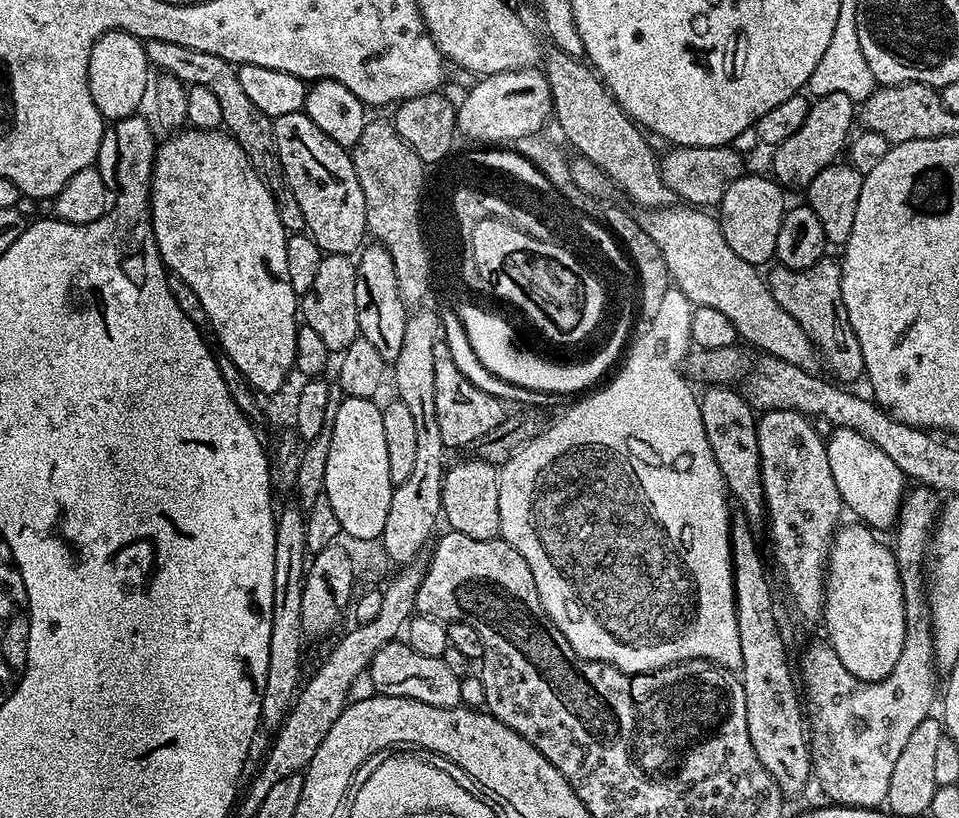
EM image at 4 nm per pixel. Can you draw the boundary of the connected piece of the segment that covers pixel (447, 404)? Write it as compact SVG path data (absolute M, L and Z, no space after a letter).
M437 338L434 342L434 410L438 410L438 431L442 433L445 449L475 445L482 434L490 434L506 418L505 405L498 397L478 389L454 366L447 342Z

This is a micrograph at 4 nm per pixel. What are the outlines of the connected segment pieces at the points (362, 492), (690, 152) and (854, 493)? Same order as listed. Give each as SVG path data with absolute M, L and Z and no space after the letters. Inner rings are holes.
M345 396L334 420L330 452L326 460L323 495L334 506L340 531L356 540L379 541L384 534L386 514L394 487L386 455L382 407L375 399Z
M672 146L665 156L659 157L661 180L673 191L675 199L688 206L699 206L708 210L719 205L720 199L730 190L738 177L745 175L745 157L732 146L722 148L682 148ZM712 204L712 205L711 205Z
M834 428L826 439L826 458L830 458L830 471L834 474L834 483L838 485L838 494L842 498L845 509L853 512L855 519L867 524L873 530L888 528L900 519L900 506L906 495L906 477L893 460L870 438L866 438L858 430Z

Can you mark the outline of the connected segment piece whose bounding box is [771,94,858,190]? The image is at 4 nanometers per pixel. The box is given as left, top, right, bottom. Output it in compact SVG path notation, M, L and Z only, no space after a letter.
M826 94L817 96L809 103L806 122L786 142L775 145L772 152L772 172L777 184L785 190L800 188L807 190L810 182L826 170L826 166L837 163L841 159L840 151L845 151L850 137L853 135L852 120L857 119L857 101L846 98L846 94Z

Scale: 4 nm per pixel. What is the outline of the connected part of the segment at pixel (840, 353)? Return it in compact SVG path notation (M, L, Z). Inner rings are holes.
M821 258L814 262L814 266L809 268L786 268L776 266L772 273L767 273L766 279L768 288L774 294L774 302L786 310L806 330L808 337L812 339L812 345L816 347L817 352L825 369L829 368L833 372L831 375L837 381L848 382L844 380L861 379L864 376L864 359L862 358L862 346L858 346L858 338L850 326L850 318L846 314L846 302L842 302L842 282L840 281L840 262L839 259Z

